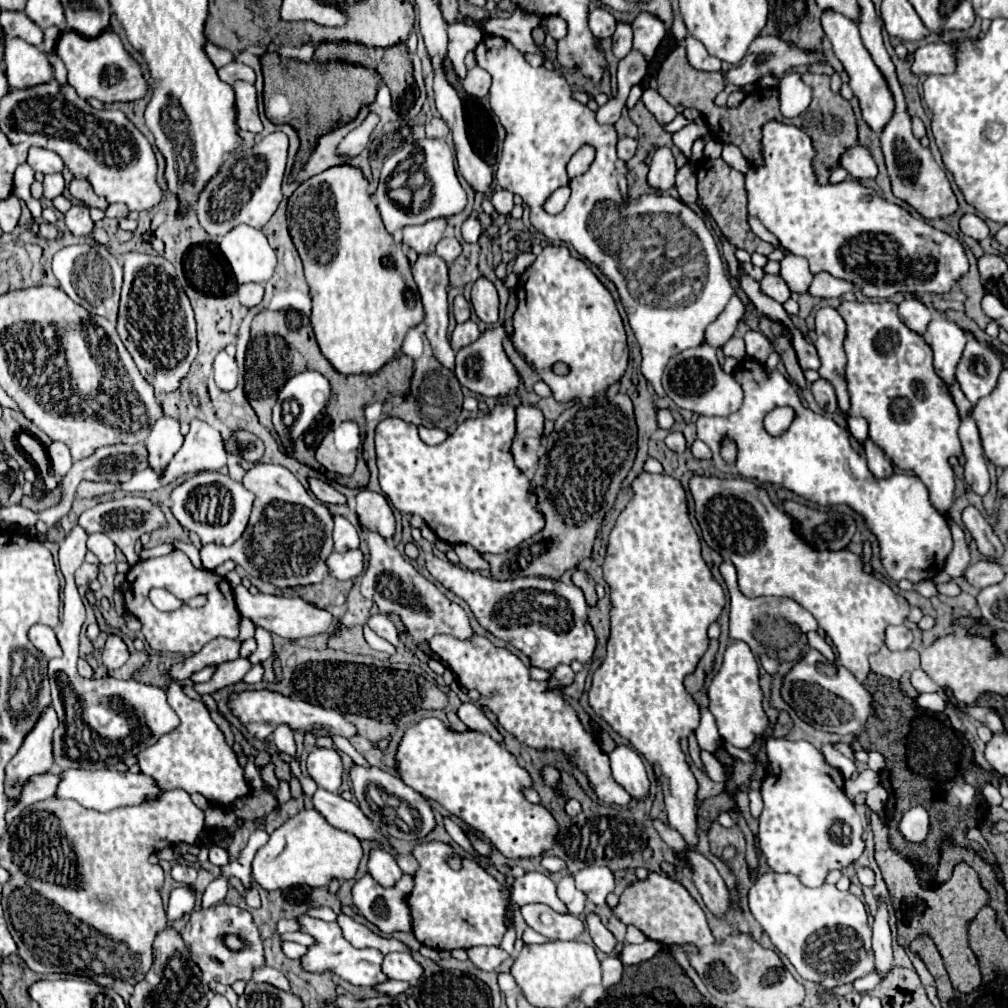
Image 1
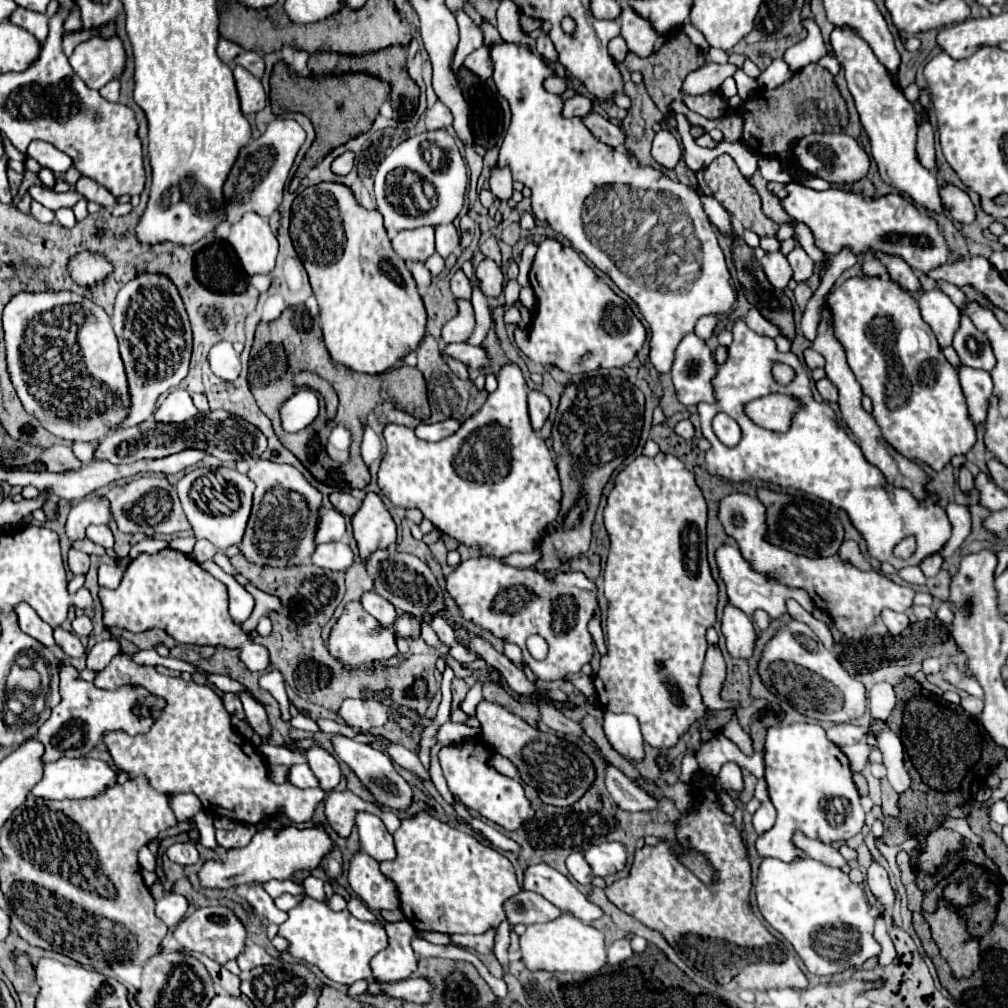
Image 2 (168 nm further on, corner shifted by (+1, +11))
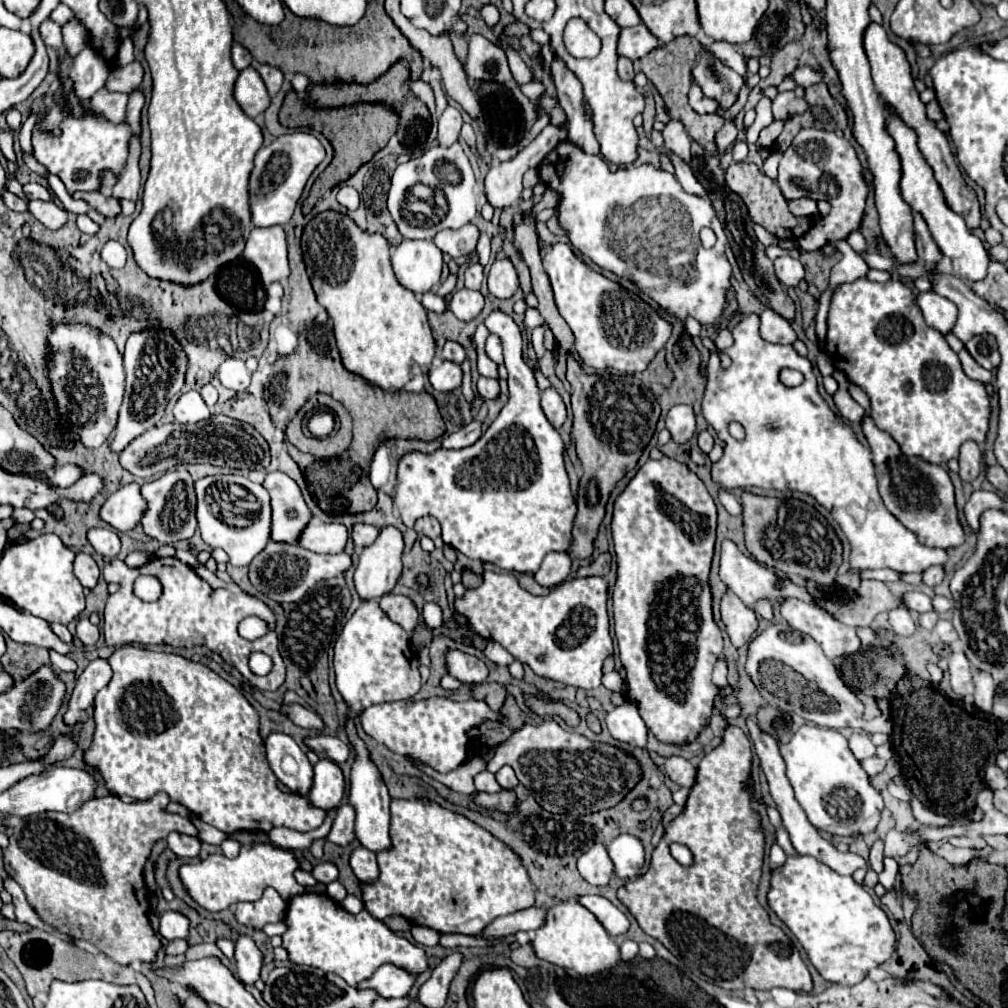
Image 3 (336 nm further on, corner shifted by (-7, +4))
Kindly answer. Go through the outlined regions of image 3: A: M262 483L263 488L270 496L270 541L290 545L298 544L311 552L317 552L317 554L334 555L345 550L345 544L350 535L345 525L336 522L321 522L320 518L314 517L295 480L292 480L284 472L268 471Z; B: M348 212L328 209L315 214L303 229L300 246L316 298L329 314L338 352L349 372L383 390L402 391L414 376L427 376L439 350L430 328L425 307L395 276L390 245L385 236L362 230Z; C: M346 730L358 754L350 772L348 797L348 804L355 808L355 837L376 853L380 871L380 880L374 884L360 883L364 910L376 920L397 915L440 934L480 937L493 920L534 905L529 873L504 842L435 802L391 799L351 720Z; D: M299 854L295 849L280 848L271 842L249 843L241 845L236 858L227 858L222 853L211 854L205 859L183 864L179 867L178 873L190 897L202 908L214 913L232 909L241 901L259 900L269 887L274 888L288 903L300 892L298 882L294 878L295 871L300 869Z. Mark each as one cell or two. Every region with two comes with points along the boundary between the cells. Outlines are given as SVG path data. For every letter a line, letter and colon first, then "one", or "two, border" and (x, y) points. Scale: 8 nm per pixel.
A: two, border (313, 516), (298, 538), (298, 543)
B: one
C: two, border (391, 799), (389, 803), (391, 847), (376, 853)
D: one

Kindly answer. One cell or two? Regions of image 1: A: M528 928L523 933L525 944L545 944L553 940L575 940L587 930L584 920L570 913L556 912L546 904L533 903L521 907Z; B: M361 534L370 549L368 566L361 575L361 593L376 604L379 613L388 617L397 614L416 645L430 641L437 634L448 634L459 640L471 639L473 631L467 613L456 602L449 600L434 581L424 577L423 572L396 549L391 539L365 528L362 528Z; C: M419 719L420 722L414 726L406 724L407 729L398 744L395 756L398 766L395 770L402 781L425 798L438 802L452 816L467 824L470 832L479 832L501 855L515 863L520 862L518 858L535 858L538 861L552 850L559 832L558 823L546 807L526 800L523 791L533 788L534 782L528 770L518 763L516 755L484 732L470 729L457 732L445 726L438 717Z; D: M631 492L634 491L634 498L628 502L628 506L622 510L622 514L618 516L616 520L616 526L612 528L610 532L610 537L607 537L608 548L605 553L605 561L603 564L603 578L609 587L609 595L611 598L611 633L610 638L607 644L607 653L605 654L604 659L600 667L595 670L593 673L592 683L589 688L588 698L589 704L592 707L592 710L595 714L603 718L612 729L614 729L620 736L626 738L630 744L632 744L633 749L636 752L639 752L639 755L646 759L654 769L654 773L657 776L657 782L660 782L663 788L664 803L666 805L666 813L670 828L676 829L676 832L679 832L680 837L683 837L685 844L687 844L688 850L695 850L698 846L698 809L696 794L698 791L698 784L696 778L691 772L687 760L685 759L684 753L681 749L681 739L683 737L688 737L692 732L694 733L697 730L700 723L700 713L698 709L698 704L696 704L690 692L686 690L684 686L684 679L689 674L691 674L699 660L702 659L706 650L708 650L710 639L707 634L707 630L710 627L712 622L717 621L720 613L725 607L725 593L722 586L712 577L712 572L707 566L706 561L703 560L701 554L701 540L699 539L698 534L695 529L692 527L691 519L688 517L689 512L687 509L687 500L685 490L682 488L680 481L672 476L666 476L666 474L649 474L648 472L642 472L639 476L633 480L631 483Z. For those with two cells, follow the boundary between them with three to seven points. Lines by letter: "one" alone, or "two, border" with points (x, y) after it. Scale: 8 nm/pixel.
A: two, border (528, 927), (545, 935), (550, 940)
B: one
C: one
D: one

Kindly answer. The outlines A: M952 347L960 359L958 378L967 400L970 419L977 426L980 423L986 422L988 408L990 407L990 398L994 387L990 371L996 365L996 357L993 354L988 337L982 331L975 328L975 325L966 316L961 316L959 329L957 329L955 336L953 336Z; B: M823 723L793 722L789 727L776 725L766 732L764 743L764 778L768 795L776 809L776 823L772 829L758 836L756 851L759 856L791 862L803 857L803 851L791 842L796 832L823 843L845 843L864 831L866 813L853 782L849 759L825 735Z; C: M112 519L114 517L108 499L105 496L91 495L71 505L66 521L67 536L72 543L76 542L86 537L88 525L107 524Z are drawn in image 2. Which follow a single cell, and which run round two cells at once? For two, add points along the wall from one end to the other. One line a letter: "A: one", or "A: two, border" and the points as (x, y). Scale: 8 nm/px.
A: two, border (960, 363), (963, 362), (971, 367), (982, 368), (989, 372)
B: one
C: one

